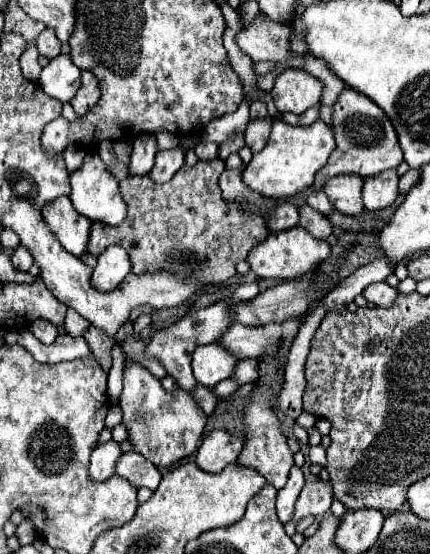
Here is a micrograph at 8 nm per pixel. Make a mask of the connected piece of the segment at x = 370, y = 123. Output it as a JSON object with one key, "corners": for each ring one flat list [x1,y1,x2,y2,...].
{"corners":[[346,88,338,96,338,100,336,100,336,104,332,108,334,108,334,112,332,112,332,130,334,130,334,138,336,138,336,150,330,156,328,166,324,166,316,174,314,184,308,186,302,194,290,196,290,204,294,204,294,206,304,206,308,196,322,190,324,182,328,178,332,178,332,176,358,174,362,178,368,178,368,176,374,176,374,174,378,174,382,170,396,168,404,160,398,138,396,138,396,132,394,132,390,120,386,118,386,114,370,98]]}

